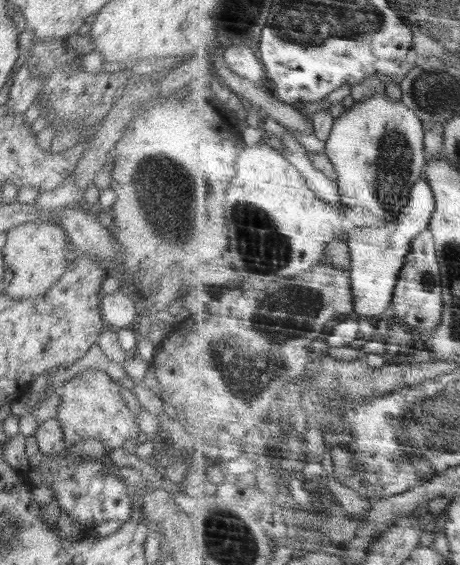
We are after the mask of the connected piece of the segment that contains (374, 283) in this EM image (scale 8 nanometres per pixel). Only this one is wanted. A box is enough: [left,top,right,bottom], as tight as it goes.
[349,179,437,318]

